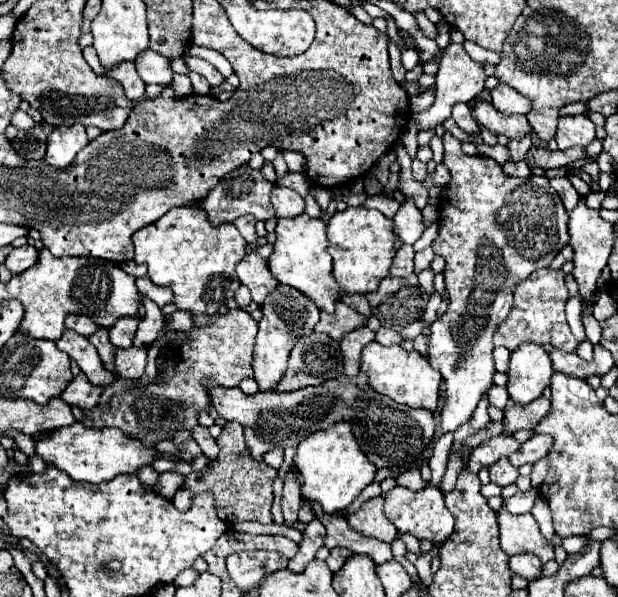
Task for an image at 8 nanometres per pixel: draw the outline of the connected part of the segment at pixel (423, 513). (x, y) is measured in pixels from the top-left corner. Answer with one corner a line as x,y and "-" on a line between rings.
430,483
420,491
410,491
410,489
396,485
394,489
390,489
384,495
384,513
396,525
398,531
408,531
416,539
444,541
452,535
452,529
454,529
454,517
452,517
452,513
448,513
448,509
444,505
442,491

